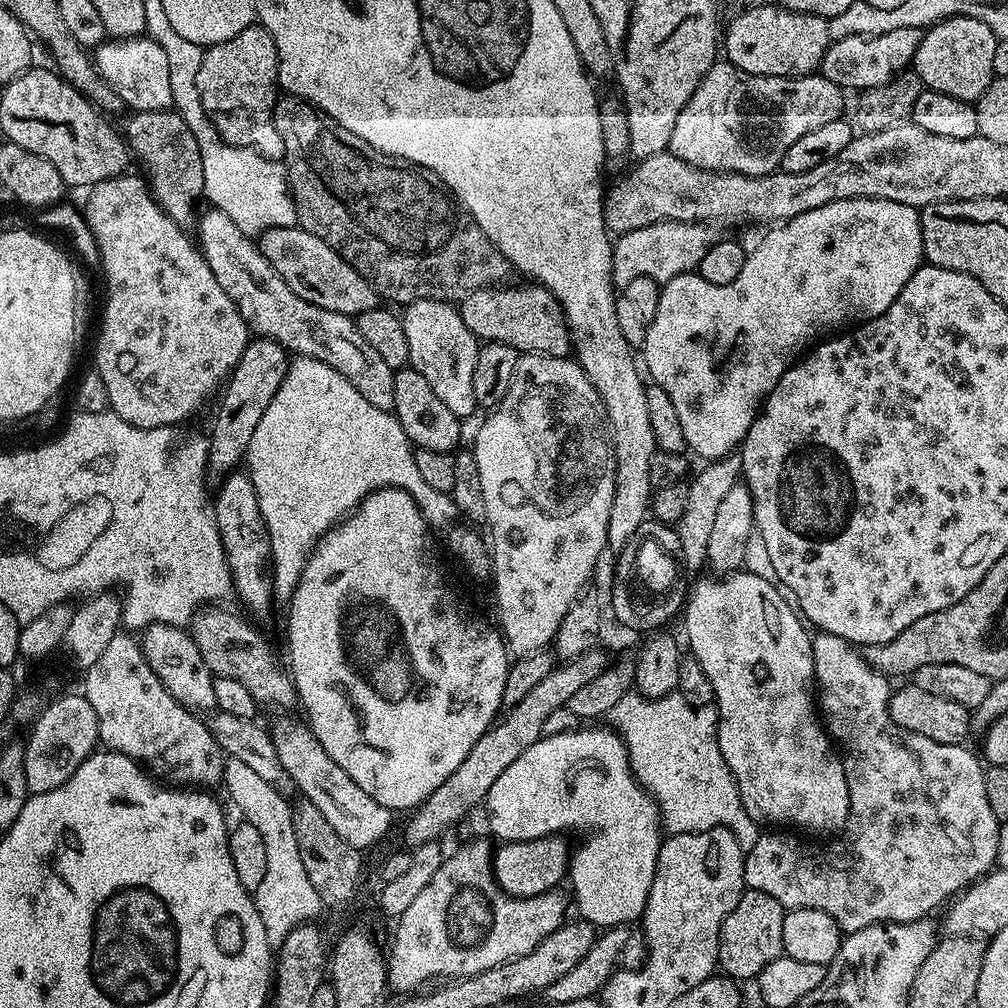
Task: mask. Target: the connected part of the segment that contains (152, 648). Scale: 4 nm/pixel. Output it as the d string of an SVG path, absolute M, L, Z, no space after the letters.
M161 622L149 623L143 629L143 635L139 637L140 649L144 651L146 662L150 666L150 670L154 670L154 674L166 686L166 690L174 697L179 704L184 705L189 710L200 710L196 708L212 708L215 705L214 692L214 672L208 663L202 658L202 654L198 650L198 646L193 642L191 635L179 624L168 624Z

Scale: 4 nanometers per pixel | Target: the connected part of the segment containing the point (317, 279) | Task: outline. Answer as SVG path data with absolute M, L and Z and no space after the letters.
M299 226L265 227L258 239L258 251L277 276L298 294L319 308L334 310L343 316L357 317L367 308L377 307L376 291L363 280L340 255L322 238L310 234Z

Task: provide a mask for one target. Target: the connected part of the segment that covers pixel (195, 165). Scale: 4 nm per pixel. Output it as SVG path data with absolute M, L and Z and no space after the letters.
M175 110L166 112L136 112L133 120L128 124L126 140L130 145L131 151L140 155L140 160L144 163L144 168L148 171L146 175L150 191L156 197L156 203L160 209L166 213L174 223L181 226L188 226L188 223L195 221L196 203L205 195L203 182L203 162L202 154L199 152L198 142L187 128L186 122Z

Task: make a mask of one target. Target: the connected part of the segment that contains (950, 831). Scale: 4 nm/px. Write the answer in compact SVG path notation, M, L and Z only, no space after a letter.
M820 632L812 636L818 708L822 713L822 720L826 725L829 737L842 749L846 786L848 787L848 797L850 798L848 820L842 829L844 837L841 840L834 841L825 852L812 853L808 852L807 846L798 837L783 836L780 833L783 831L769 831L772 832L769 836L768 833L762 834L758 838L758 842L754 842L754 846L747 849L744 857L744 883L748 888L762 890L762 894L770 894L770 898L778 898L778 902L785 910L793 908L817 908L822 910L834 917L845 933L851 934L862 930L870 924L907 922L917 919L918 912L916 912L916 907L920 904L920 895L923 894L924 888L928 888L928 904L934 908L942 903L951 892L957 891L956 893L959 893L966 885L969 885L977 878L983 877L997 861L1001 825L994 818L994 812L990 810L990 802L986 802L985 769L983 767L980 768L981 761L978 759L978 756L978 761L976 761L975 754L967 752L967 747L964 744L934 742L930 738L922 738L922 734L907 732L905 728L899 728L898 725L893 724L892 719L888 716L889 681L881 673L869 667L867 661L861 659L857 653L856 657L854 653L848 651L852 651L849 645L837 636L830 635L829 632Z

